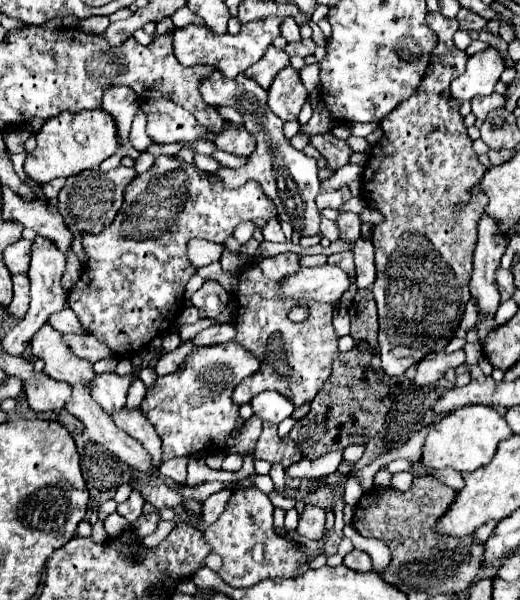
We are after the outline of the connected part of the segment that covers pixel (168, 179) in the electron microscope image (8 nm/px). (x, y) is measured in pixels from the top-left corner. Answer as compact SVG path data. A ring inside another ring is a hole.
M159 156L145 174L137 176L125 188L125 204L117 212L113 224L107 226L99 236L83 234L87 270L81 272L81 278L69 290L67 308L77 314L79 322L89 334L93 334L117 356L139 354L141 348L145 348L153 338L163 336L175 324L175 316L183 308L185 284L195 274L187 258L187 242L199 236L209 242L225 244L237 224L251 220L263 228L273 216L277 216L273 202L253 180L237 190L227 190L217 176L197 170L195 164L181 164L171 156Z

